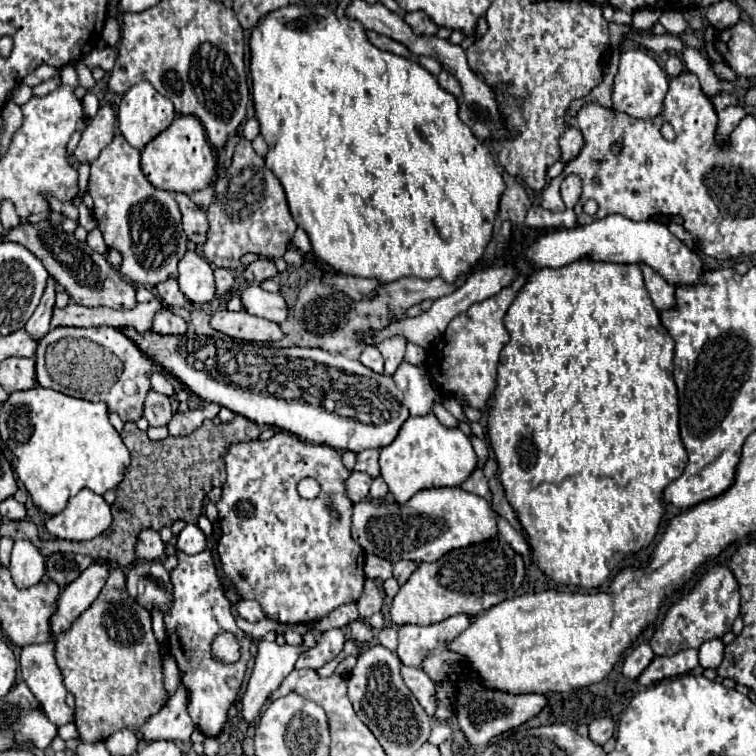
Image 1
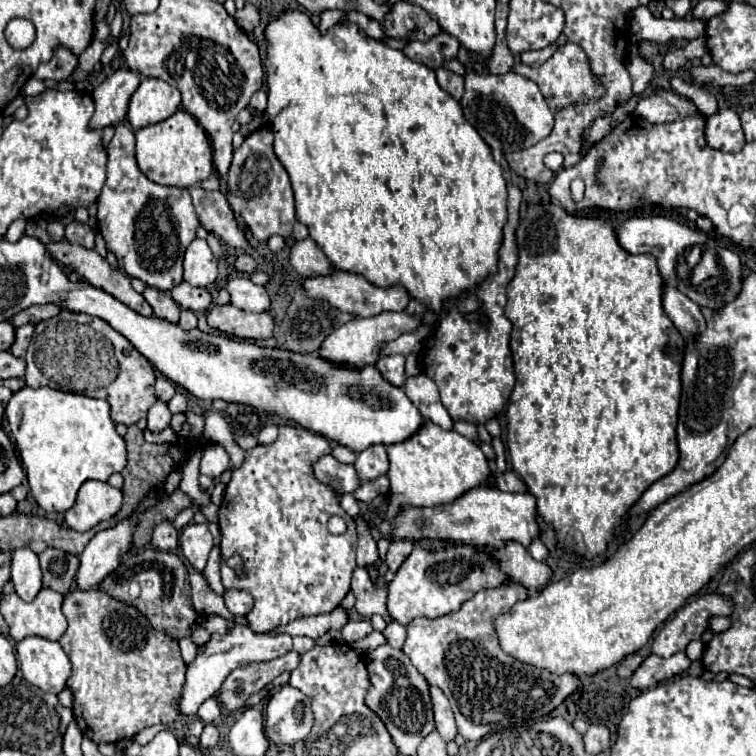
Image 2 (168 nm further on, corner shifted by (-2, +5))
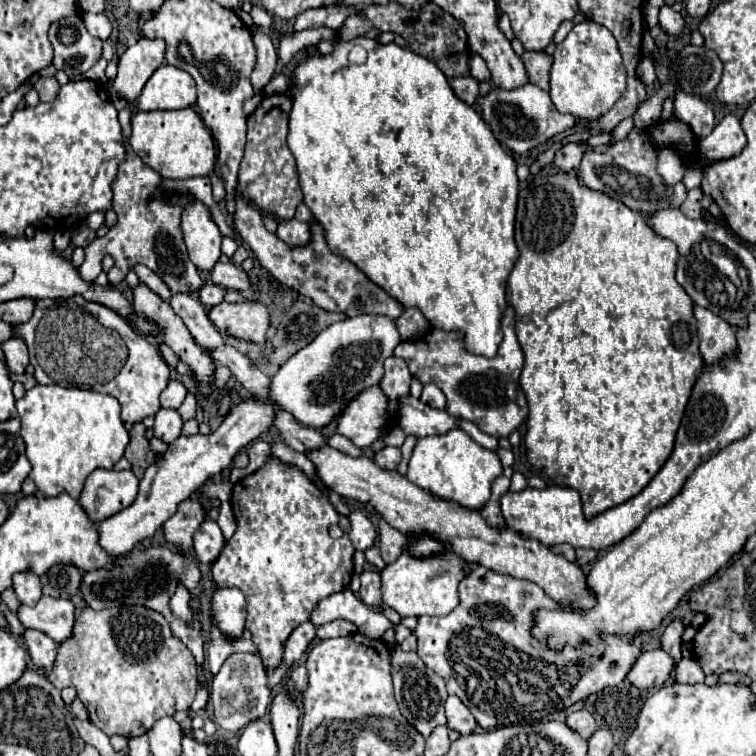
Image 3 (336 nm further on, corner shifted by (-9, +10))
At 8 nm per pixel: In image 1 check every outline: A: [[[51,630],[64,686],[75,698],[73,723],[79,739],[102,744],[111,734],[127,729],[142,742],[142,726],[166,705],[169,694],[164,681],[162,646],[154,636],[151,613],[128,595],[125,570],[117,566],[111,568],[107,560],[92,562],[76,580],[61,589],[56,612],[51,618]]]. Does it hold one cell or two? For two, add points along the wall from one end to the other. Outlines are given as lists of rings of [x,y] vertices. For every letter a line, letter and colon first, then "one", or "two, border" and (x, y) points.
A: two, border (110, 567), (104, 585), (95, 598), (68, 627), (54, 638)

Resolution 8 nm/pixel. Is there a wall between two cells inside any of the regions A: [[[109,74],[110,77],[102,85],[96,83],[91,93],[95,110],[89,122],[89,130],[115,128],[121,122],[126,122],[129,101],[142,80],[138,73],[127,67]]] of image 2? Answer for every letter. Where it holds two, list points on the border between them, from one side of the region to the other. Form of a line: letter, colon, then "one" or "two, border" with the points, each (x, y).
A: one

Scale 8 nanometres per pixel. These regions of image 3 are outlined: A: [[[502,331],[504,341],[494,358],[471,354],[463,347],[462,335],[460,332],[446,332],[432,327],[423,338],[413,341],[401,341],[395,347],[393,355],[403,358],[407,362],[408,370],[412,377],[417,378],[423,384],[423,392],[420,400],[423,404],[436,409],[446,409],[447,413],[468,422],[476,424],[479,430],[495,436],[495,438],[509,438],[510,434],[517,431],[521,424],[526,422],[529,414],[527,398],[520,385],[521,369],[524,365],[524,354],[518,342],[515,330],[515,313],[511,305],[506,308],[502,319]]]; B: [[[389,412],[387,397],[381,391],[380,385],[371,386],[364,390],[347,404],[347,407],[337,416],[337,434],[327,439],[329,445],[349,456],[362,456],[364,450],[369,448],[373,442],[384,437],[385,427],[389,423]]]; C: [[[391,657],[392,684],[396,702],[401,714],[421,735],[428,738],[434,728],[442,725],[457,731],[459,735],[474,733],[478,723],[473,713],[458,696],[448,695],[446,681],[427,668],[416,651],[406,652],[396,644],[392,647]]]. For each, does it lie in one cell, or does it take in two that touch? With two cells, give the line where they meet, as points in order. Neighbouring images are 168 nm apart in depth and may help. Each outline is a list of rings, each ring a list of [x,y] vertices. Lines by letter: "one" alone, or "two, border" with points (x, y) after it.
A: two, border (423, 385), (429, 382), (434, 383), (442, 391), (446, 399), (446, 408)
B: two, border (337, 433), (344, 435), (363, 450)
C: two, border (448, 695), (443, 702), (446, 725)

